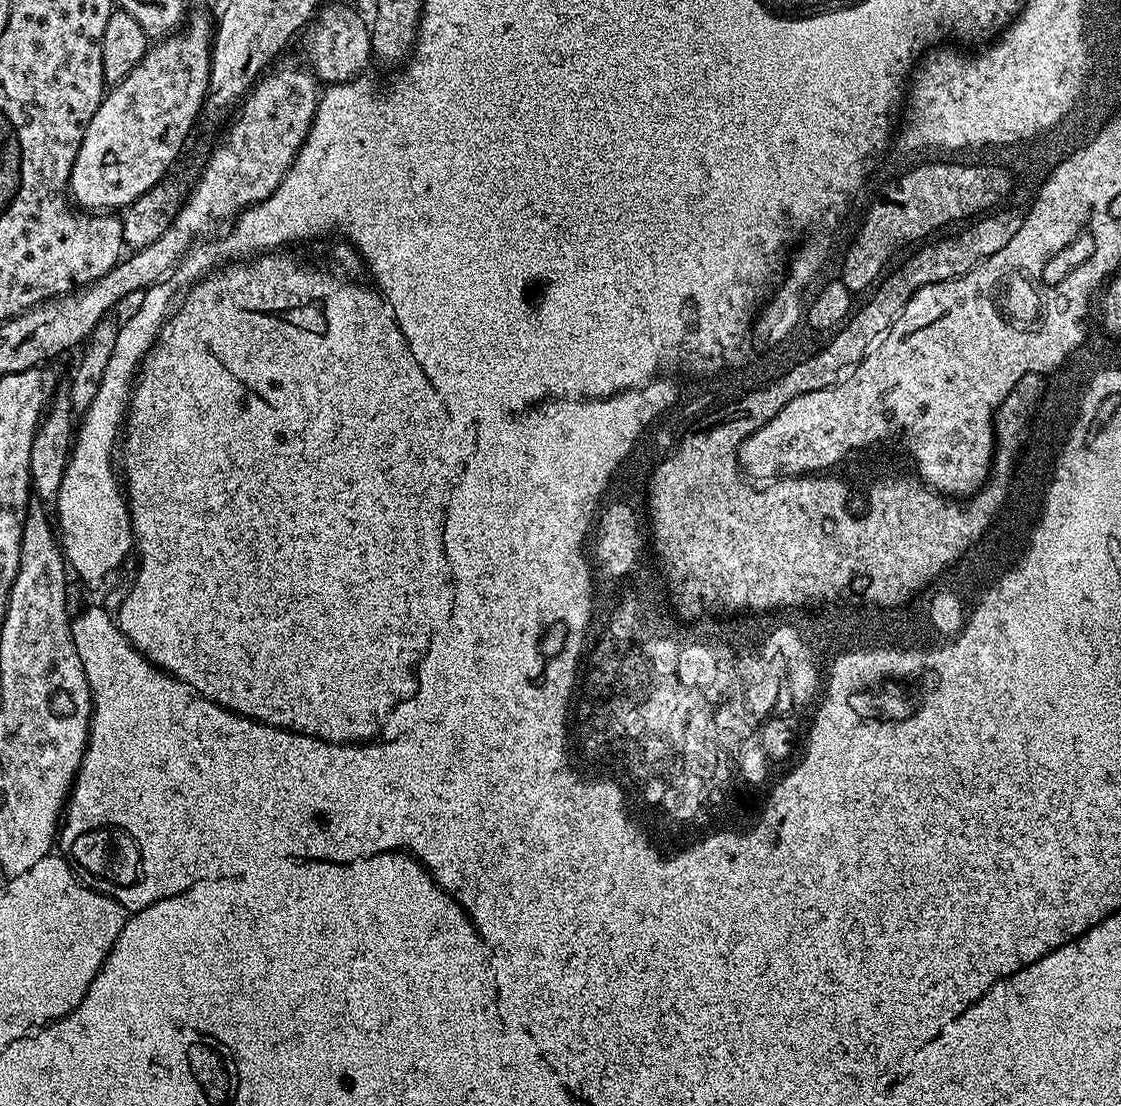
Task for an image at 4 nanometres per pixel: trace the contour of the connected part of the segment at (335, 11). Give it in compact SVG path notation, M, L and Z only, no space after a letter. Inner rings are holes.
M344 4L325 5L305 34L307 63L321 83L341 84L355 79L367 69L365 67L368 62L373 59L372 33L367 19L364 20L358 11Z

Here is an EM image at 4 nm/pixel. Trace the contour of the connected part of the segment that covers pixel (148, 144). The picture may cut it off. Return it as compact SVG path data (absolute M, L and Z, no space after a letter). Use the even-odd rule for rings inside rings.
M189 15L187 19L190 28L185 30L194 34L188 34L184 38L170 35L157 39L149 47L142 62L138 62L138 66L134 66L134 70L130 70L130 74L126 74L120 84L107 89L103 102L98 110L94 110L94 118L90 118L90 126L86 126L82 146L78 146L78 154L74 158L68 179L71 199L81 209L92 214L108 214L113 210L127 208L155 184L161 183L167 177L164 175L167 174L168 167L179 158L196 119L202 116L204 99L208 97L214 37L214 24L206 24L206 18Z

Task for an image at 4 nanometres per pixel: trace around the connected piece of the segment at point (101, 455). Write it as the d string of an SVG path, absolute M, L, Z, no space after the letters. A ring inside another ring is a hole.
M165 278L145 288L139 297L140 305L119 325L114 350L99 383L98 394L79 417L68 464L62 474L54 503L58 516L58 538L67 565L86 582L98 582L106 577L128 554L131 555L134 548L126 492L117 465L116 468L112 465L112 451L115 448L117 451L122 436L128 415L128 400L132 396L136 373L140 371L140 361L148 357L181 295L179 282L172 279Z

